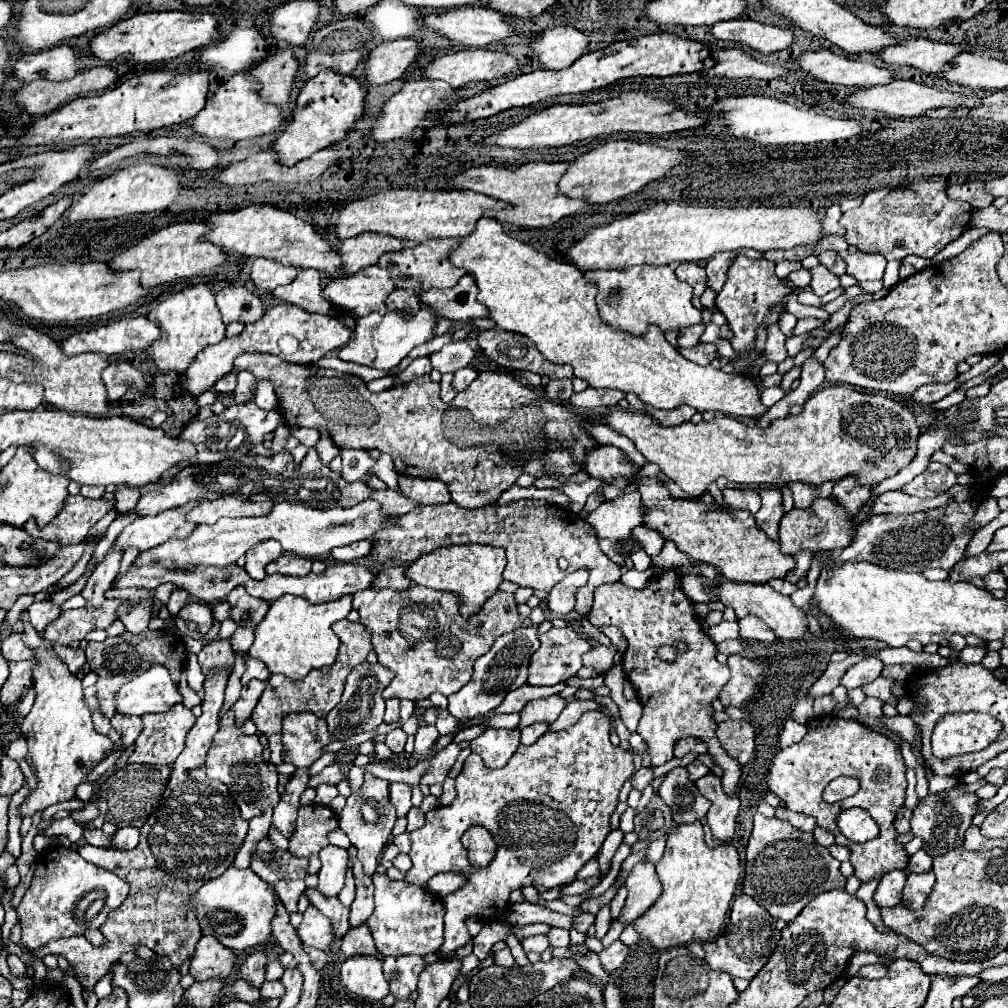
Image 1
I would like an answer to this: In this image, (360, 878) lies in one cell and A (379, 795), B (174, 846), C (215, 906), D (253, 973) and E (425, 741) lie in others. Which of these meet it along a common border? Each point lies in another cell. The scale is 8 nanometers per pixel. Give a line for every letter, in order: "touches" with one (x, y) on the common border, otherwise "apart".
A: touches (360, 863)
B: apart
C: apart
D: apart
E: apart

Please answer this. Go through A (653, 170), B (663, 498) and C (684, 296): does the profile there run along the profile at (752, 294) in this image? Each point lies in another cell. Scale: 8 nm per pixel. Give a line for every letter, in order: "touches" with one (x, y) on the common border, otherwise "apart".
A: apart
B: apart
C: apart

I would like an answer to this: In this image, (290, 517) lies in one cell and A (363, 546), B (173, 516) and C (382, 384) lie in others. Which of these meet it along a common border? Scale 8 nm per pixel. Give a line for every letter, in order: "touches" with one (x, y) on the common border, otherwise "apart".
A: touches (347, 544)
B: touches (169, 539)
C: apart

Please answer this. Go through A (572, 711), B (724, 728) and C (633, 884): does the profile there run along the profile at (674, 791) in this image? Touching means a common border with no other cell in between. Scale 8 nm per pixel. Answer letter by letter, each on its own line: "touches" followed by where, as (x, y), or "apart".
A: apart
B: apart
C: apart

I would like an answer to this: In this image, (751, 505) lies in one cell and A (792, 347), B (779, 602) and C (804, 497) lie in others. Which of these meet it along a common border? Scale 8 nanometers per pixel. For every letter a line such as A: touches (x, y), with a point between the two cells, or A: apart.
A: apart
B: apart
C: apart

